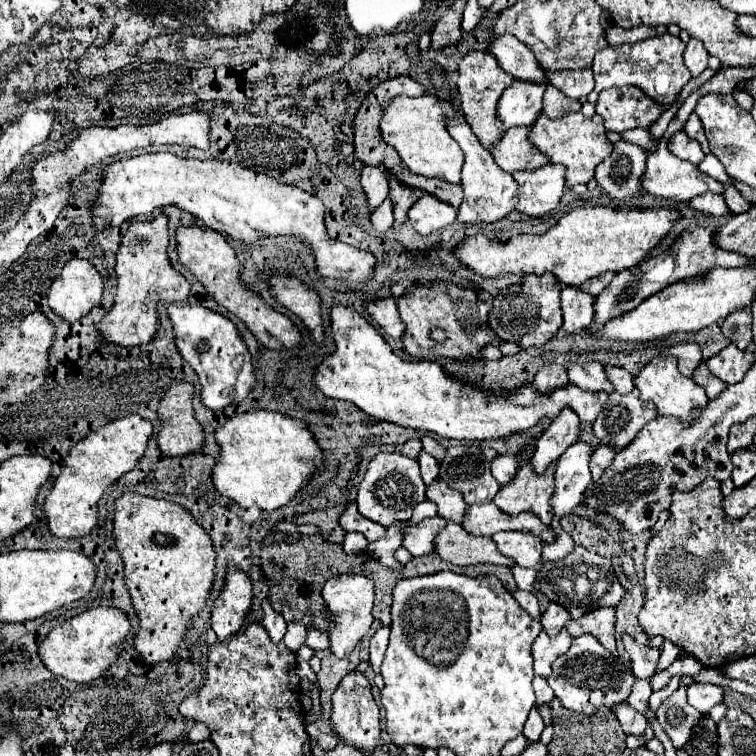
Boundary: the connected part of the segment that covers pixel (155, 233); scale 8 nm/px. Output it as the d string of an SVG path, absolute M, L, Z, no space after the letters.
M159 214L157 218L145 222L133 222L123 234L121 248L117 252L117 264L115 264L115 272L117 272L115 304L107 312L107 316L99 322L101 336L107 342L127 346L127 348L149 344L161 326L157 304L161 300L165 302L185 300L191 294L189 280L171 266L171 260L165 252L167 246L169 246L167 214Z

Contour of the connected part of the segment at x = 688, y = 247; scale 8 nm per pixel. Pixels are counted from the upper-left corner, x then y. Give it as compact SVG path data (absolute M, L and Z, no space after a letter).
M689 228L665 252L661 252L657 256L649 256L647 260L643 260L639 266L635 266L631 270L619 272L611 280L611 284L597 296L595 320L593 322L595 322L595 326L601 326L611 318L621 316L623 312L633 310L645 298L663 290L665 286L671 286L671 284L687 280L687 278L701 278L707 272L711 272L711 268L743 268L743 266L751 266L751 262L753 262L753 258L717 248L713 230L709 230L709 228Z

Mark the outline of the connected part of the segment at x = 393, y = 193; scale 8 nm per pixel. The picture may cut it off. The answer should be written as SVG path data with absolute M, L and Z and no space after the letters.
M389 176L389 196L393 198L393 214L395 214L395 224L393 226L401 226L407 218L407 210L427 192L425 190L415 190L403 182L399 182L395 176Z

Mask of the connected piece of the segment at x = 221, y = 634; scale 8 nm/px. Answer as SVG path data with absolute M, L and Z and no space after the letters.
M227 564L227 582L213 606L213 630L219 640L239 632L253 608L253 584L249 576Z

